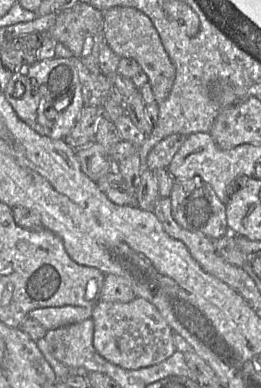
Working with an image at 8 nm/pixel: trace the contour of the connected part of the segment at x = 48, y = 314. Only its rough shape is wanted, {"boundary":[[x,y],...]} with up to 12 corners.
{"boundary":[[93,307],[34,309],[28,317],[50,330],[91,319]]}

